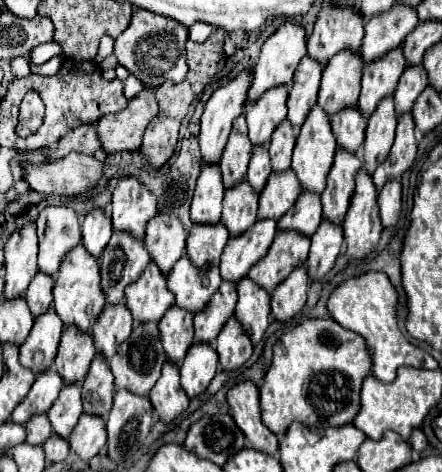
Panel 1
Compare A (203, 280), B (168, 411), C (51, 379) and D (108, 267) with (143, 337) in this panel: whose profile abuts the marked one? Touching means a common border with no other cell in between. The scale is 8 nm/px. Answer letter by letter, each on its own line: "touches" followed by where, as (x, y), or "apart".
A: apart
B: touches (158, 377)
C: apart
D: apart

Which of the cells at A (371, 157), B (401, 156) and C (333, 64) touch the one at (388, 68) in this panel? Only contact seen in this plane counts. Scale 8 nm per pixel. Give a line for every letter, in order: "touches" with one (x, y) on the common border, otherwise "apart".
A: touches (378, 105)
B: apart
C: touches (360, 84)

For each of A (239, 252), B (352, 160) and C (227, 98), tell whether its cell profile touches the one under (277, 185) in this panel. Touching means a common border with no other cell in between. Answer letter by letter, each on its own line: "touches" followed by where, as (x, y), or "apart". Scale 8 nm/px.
A: touches (268, 218)
B: apart
C: apart

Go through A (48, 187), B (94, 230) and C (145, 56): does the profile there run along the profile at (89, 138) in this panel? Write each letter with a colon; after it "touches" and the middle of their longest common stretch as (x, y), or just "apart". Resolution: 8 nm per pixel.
A: touches (71, 152)
B: apart
C: apart

